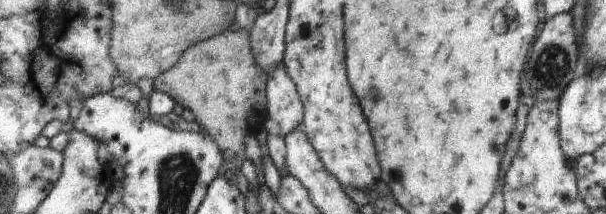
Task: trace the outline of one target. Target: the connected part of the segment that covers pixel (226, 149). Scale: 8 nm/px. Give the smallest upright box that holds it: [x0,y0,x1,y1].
[137,29,268,175]

